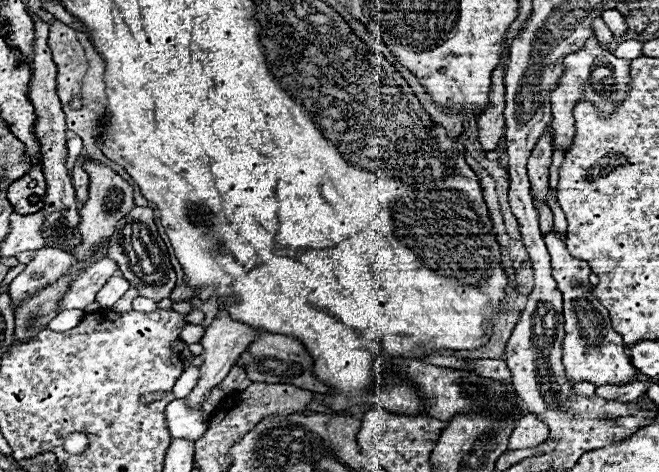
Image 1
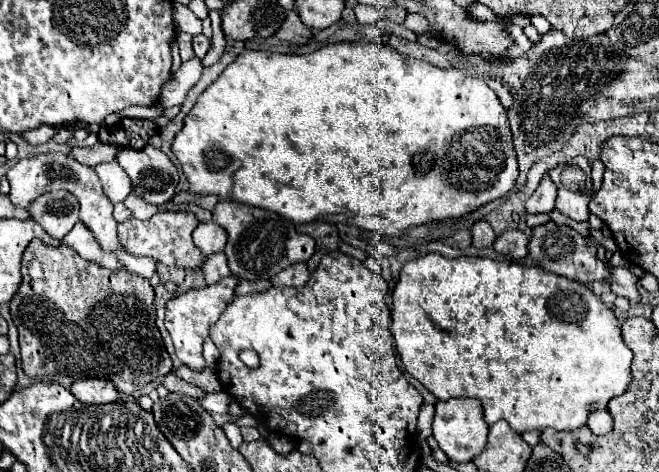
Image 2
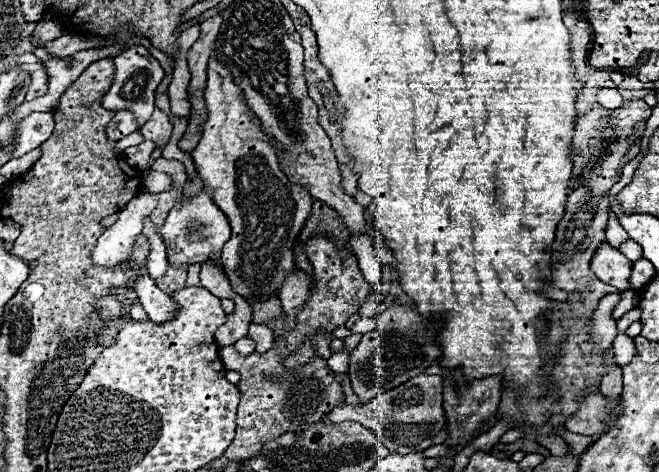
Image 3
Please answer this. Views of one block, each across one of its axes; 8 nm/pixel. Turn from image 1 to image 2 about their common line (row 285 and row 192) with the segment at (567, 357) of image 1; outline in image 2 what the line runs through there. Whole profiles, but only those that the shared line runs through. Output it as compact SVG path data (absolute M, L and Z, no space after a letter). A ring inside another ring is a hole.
M576 156L576 160L572 160L572 164L576 164L578 168L584 170L586 174L586 186L580 192L570 192L562 186L560 182L560 174L564 170L564 166L556 166L554 170L550 170L550 178L552 182L558 186L558 198L556 198L556 210L566 214L568 218L576 220L576 222L586 222L588 220L588 202L590 202L590 190L592 190L592 180L590 180L590 162L584 160L584 156Z

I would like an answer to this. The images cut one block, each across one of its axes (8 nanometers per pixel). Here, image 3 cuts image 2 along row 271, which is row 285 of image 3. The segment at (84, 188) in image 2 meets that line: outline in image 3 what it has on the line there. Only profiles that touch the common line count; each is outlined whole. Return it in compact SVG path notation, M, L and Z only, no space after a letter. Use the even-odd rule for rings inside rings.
M144 274L144 276L138 276L136 280L130 282L134 292L138 294L140 298L140 304L144 306L144 310L148 312L148 318L150 320L168 320L168 316L172 316L172 312L176 312L174 308L174 300L164 294L156 284L154 280L150 278L150 274Z

